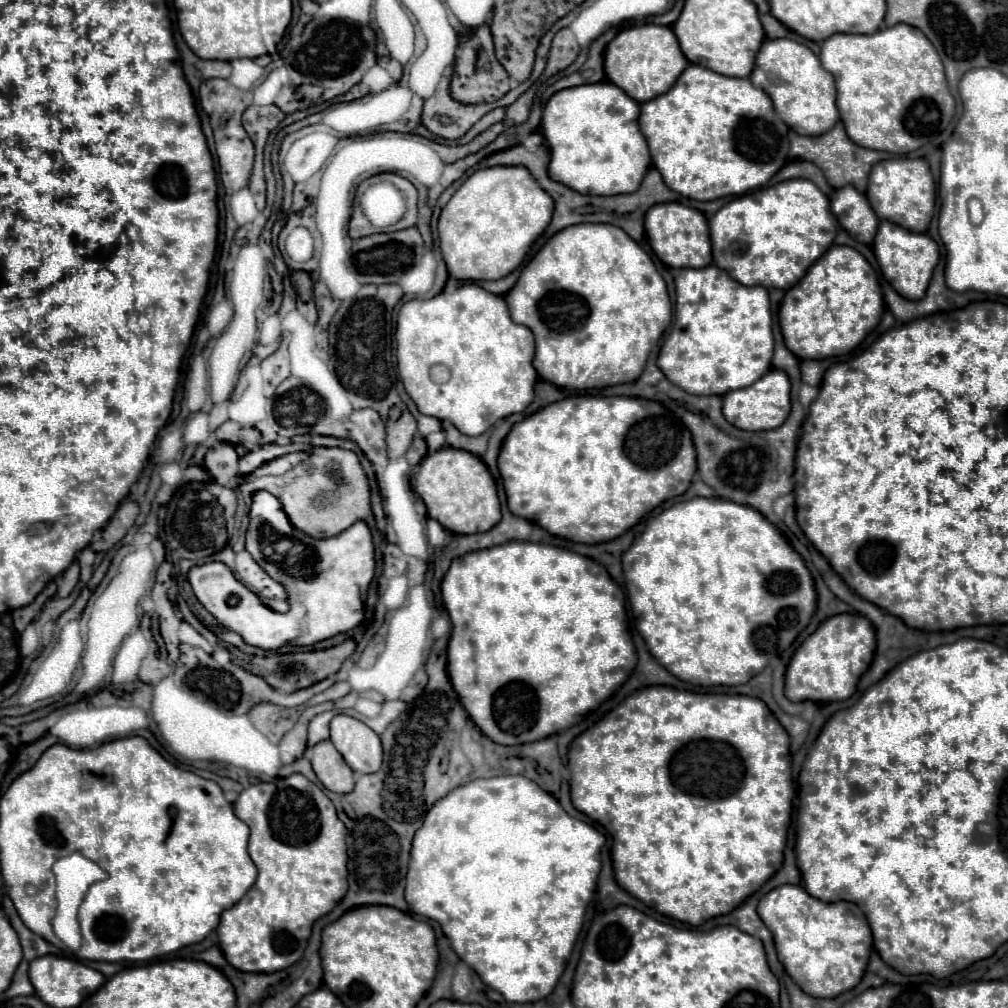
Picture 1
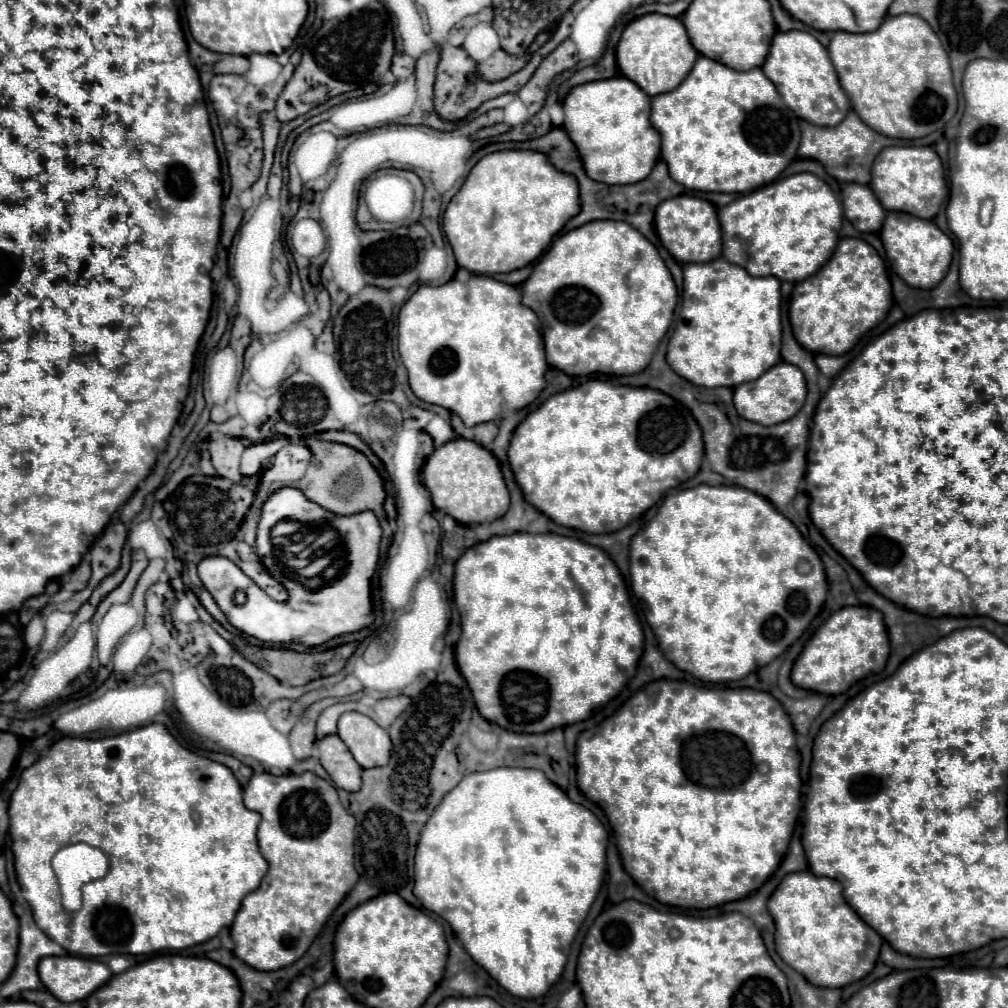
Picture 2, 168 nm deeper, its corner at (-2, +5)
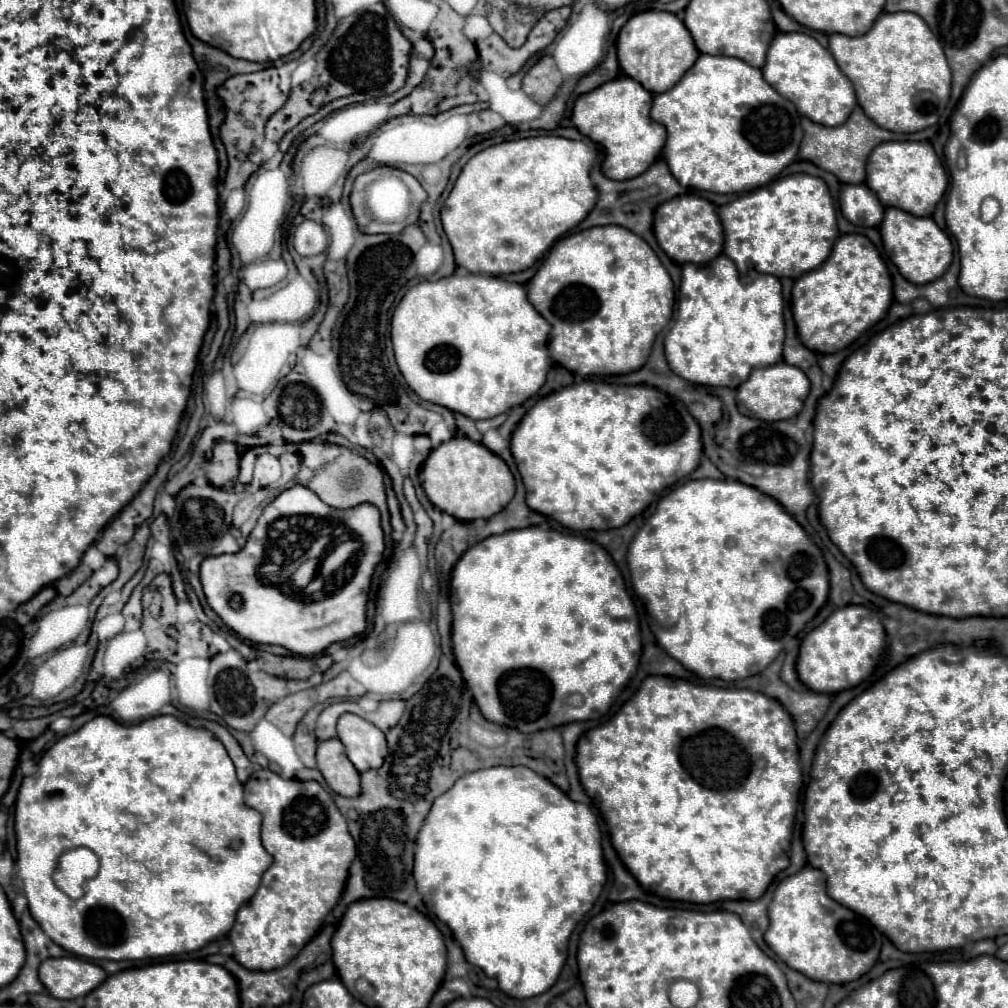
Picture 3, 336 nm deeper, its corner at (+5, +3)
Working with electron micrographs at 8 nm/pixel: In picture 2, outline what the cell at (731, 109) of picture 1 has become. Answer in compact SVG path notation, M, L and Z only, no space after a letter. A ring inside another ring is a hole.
M704 55L696 59L688 77L674 91L652 97L650 121L662 135L662 159L668 163L670 177L694 191L748 193L768 185L796 159L800 143L798 117L782 101L774 83L760 67L736 71Z

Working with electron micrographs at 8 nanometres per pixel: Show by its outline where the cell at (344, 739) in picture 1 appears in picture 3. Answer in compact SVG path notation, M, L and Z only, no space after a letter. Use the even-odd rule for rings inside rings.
M343 713L337 721L337 737L347 749L347 757L359 773L381 767L387 755L383 731L359 715Z

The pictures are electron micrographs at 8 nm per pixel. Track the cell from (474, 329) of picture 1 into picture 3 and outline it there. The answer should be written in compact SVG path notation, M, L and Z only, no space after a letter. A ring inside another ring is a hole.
M451 275L451 277L443 277L439 281L419 281L417 285L413 285L405 297L399 301L399 305L393 311L393 319L391 319L391 341L393 341L393 353L395 353L395 361L399 365L399 371L403 375L403 379L407 381L407 385L423 399L423 401L431 401L437 405L443 405L455 413L461 413L473 421L479 419L491 419L497 417L505 411L509 411L515 405L525 403L531 395L535 395L539 391L539 387L545 383L547 371L549 371L549 351L547 351L547 335L549 335L549 323L545 319L541 319L541 315L537 315L537 311L533 311L533 305L527 301L525 295L525 287L519 283L509 283L503 281L499 277L491 277L491 275Z

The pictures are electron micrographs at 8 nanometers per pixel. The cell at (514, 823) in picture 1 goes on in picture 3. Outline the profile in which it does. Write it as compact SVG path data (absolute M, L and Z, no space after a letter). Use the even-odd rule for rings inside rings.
M489 767L459 777L449 791L445 791L433 801L433 807L417 835L413 877L417 881L417 891L421 893L425 907L453 931L455 939L463 947L465 959L471 965L481 967L489 977L495 977L503 993L515 999L525 999L545 993L557 981L561 967L567 959L569 935L573 927L579 923L579 919L593 907L595 899L599 897L607 879L607 869L601 851L601 831L597 825L597 817L587 805L571 801L559 787L555 787L549 779L537 775L529 767Z

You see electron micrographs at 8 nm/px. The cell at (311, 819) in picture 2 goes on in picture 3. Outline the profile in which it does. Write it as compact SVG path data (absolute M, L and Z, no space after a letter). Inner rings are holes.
M257 769L245 783L245 805L263 815L261 841L265 851L273 857L273 865L265 871L257 893L239 909L229 931L229 941L235 947L233 957L245 969L273 971L285 967L315 937L325 915L337 905L355 855L355 843L347 831L345 817L317 781L283 779L269 769Z

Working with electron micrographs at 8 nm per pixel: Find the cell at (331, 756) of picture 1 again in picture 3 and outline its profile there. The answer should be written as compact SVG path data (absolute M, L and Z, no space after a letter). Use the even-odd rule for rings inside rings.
M339 739L319 741L317 769L323 773L327 785L343 797L359 795L359 771L349 761L345 747Z

